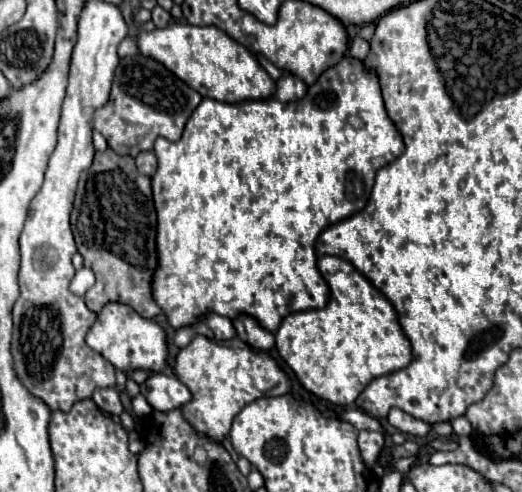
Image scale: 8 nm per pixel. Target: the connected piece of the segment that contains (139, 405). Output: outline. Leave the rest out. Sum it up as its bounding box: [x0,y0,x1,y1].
[133,394,153,418]

